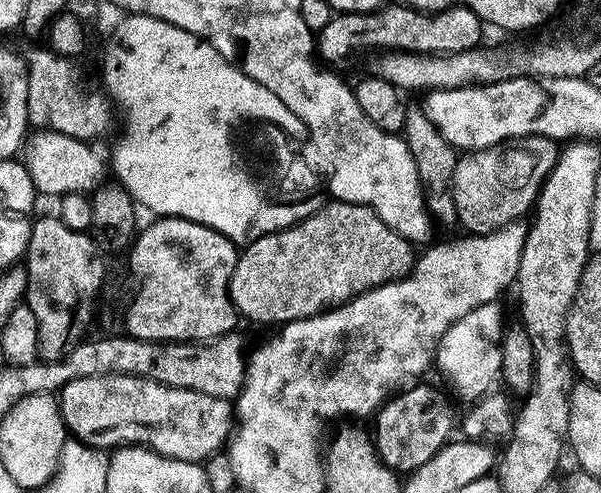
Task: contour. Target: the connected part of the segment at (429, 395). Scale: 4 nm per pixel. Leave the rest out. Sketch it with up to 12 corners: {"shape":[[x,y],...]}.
{"shape":[[415,384],[377,414],[382,460],[415,473],[454,433],[454,405]]}

